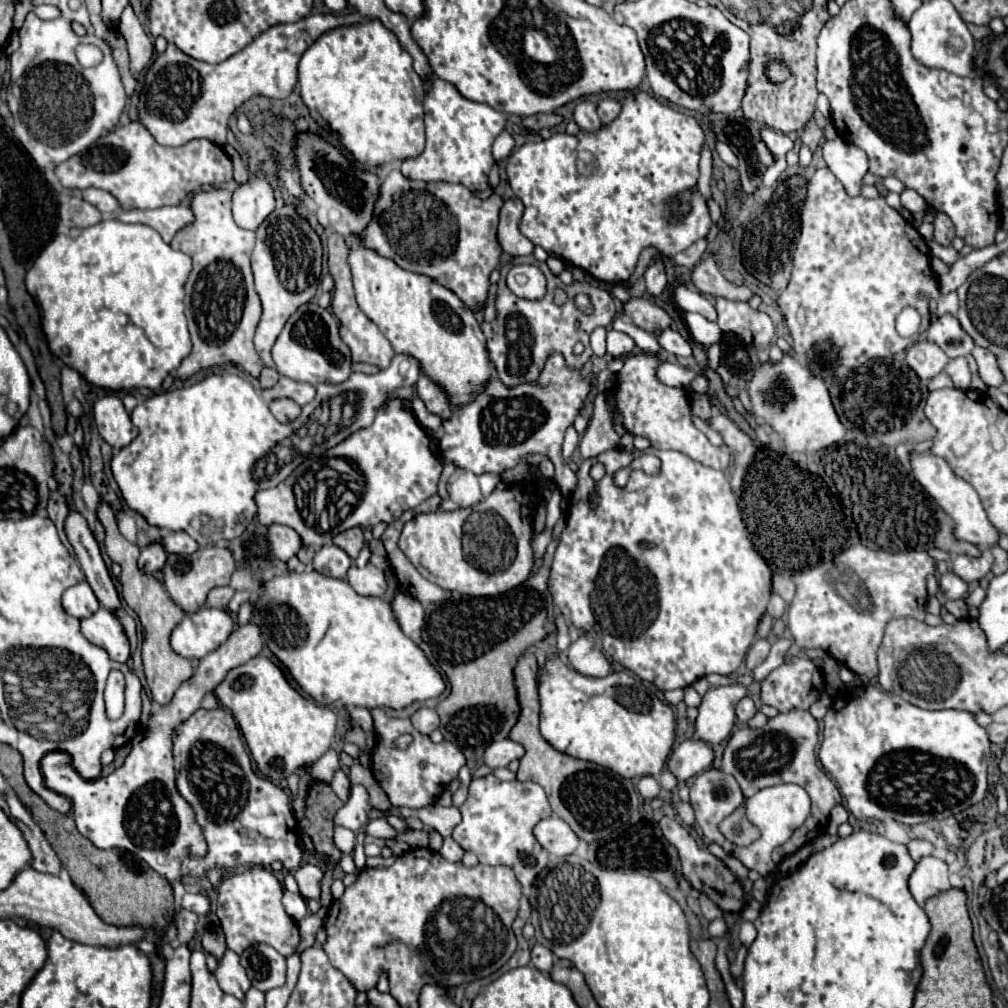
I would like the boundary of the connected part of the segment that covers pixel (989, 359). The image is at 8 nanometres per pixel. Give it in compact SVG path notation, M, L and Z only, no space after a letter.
M979 346L973 348L973 356L975 356L975 360L977 360L981 380L983 380L985 384L989 384L989 386L1001 386L1001 384L1003 384L1003 374L1001 374L999 368L997 368L995 356L993 356L989 350L979 348Z

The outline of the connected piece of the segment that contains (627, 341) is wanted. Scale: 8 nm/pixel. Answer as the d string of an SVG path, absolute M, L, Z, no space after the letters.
M609 330L607 332L607 354L613 358L625 358L625 354L631 354L635 350L635 340L629 334Z

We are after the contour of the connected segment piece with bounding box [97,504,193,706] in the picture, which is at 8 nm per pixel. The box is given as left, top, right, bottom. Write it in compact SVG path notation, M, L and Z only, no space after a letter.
M101 504L99 512L97 512L99 520L103 522L105 530L107 530L107 542L105 542L105 552L107 556L121 564L123 572L121 572L121 586L123 586L123 598L125 602L137 612L141 624L143 624L143 668L145 668L145 676L147 676L147 684L149 684L149 690L151 690L151 696L157 704L161 706L167 706L173 696L175 696L175 690L187 682L191 676L193 676L193 666L191 666L191 660L175 654L169 646L169 636L171 636L171 630L183 620L185 612L179 610L179 606L175 606L169 598L169 594L165 592L163 584L153 576L153 574L145 574L139 570L137 566L137 558L139 558L139 546L129 542L117 528L117 520L115 520L115 514L113 510L107 506L107 504Z

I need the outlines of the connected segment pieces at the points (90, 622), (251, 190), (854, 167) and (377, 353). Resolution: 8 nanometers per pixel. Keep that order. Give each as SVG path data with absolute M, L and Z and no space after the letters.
M99 608L91 618L81 620L81 630L91 644L107 650L107 654L111 654L113 660L117 662L129 660L131 652L127 634L123 630L121 620L111 610Z
M261 172L233 192L233 218L239 228L257 230L257 226L275 210L275 196Z
M837 138L825 140L823 158L829 170L843 182L847 194L857 196L863 184L863 176L869 170L867 154L863 154L863 150L859 150L855 144Z
M329 234L329 270L331 270L331 276L335 278L331 308L341 324L341 338L351 348L353 362L367 362L367 364L375 364L379 368L387 368L391 358L395 356L393 346L387 342L387 338L381 338L381 330L363 312L359 312L355 294L353 294L353 284L351 284L351 270L349 270L345 258L347 258L347 246L345 246L343 238L339 238L339 234Z

